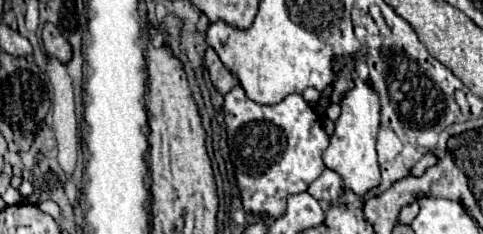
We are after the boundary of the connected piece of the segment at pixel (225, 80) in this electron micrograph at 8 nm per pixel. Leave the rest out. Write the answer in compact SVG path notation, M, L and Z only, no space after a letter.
M206 48L206 56L204 56L204 66L208 68L208 74L210 74L210 80L212 80L212 86L216 88L216 92L220 92L222 96L226 92L230 92L238 82L236 78L224 68L224 64L220 62L218 54L212 50L212 48Z

